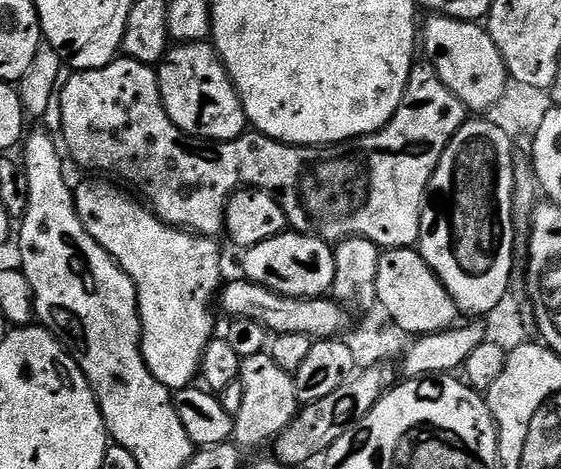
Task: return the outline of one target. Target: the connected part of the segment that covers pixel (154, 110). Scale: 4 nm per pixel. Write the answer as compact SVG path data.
M125 57L115 59L114 62L109 63L104 69L74 71L71 80L68 81L68 85L64 86L62 95L59 97L59 107L63 114L60 124L63 139L61 139L61 142L64 144L64 147L64 142L66 142L66 147L70 150L71 157L80 166L87 167L90 171L103 171L106 174L103 176L113 177L115 180L123 179L123 181L118 180L123 184L131 183L135 187L133 190L145 200L150 210L169 227L181 227L183 231L188 231L195 235L207 237L221 236L226 225L226 202L230 200L230 196L235 191L257 189L267 191L267 193L274 196L276 202L284 209L287 224L302 235L311 235L331 245L337 245L344 239L367 239L376 244L379 249L392 247L413 248L417 244L420 237L422 206L426 200L426 190L430 184L432 173L436 169L444 149L449 145L450 138L462 128L462 124L467 122L468 119L468 109L460 101L460 97L456 97L456 93L452 93L452 89L448 89L448 85L444 85L444 81L440 81L436 69L432 69L432 65L425 61L415 62L408 77L408 85L402 98L402 104L398 106L394 116L381 129L373 131L370 135L361 135L359 139L347 139L344 143L331 143L320 147L296 147L257 133L244 133L238 139L229 139L223 143L209 139L195 139L192 135L186 135L171 121L164 109L164 101L160 97L160 89L158 88L157 70L151 64L141 63L135 59L127 59Z

